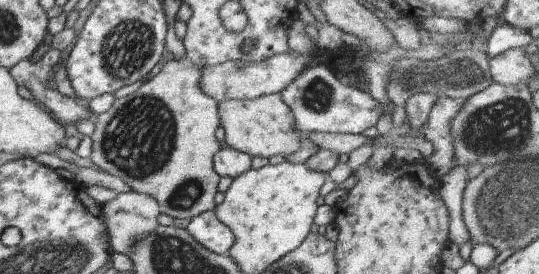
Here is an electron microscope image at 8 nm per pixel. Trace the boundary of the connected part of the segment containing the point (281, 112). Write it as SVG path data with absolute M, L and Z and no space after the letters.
M270 93L253 99L219 101L216 108L227 146L249 157L260 156L269 159L274 155L281 155L285 158L302 145L309 144L292 128L290 109L282 102L279 93Z

